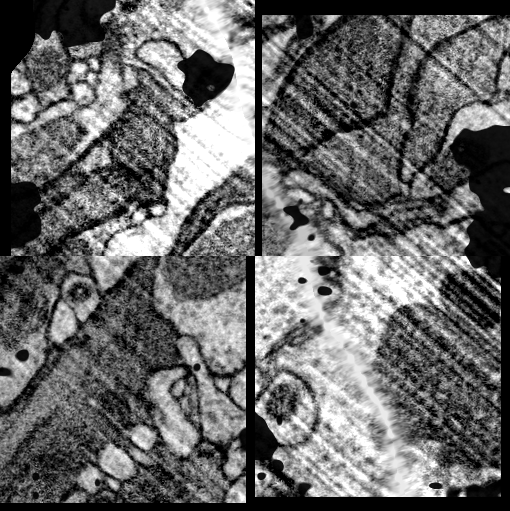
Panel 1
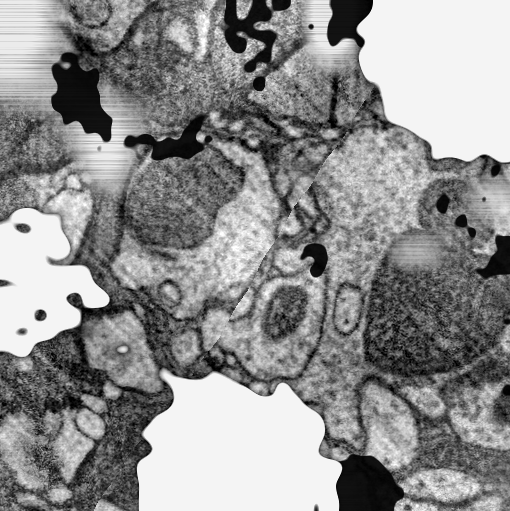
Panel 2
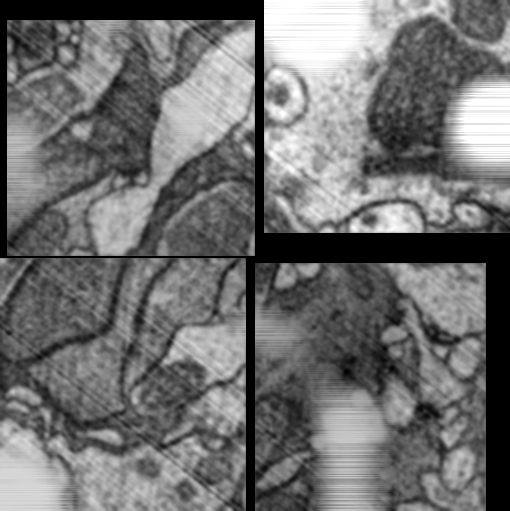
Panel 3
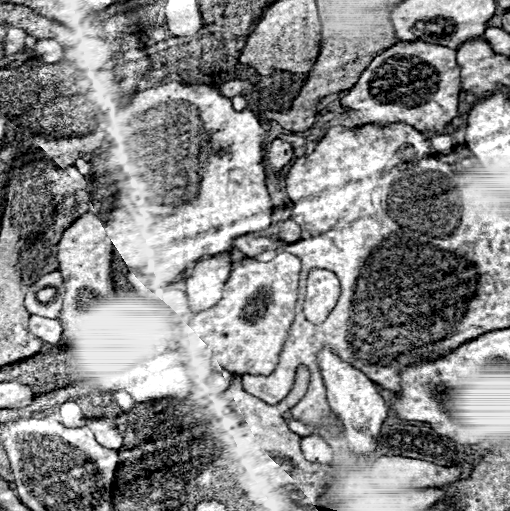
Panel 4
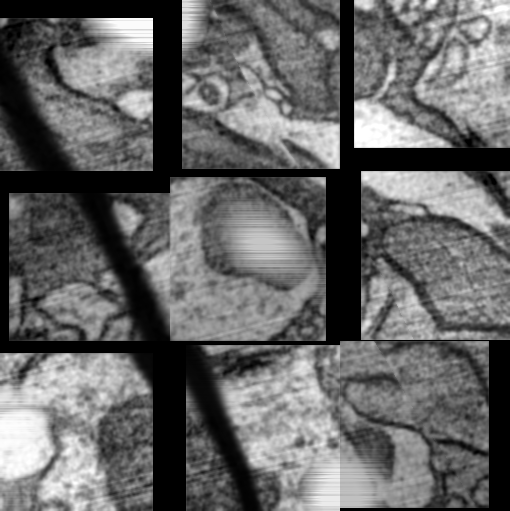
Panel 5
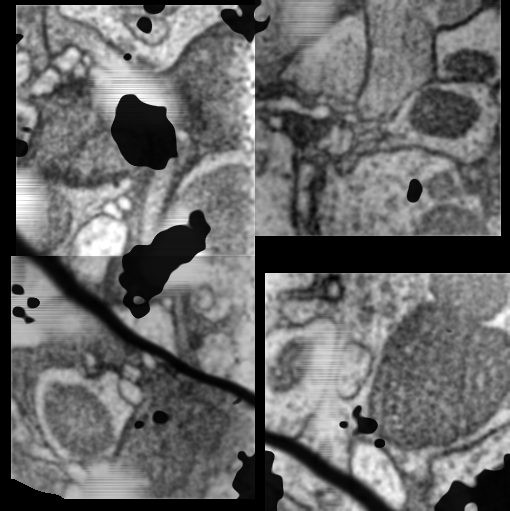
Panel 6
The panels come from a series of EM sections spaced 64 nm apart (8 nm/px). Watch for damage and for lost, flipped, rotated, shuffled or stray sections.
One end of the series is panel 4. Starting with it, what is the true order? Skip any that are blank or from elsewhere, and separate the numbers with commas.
4, 6, 2, 5, 1, 3

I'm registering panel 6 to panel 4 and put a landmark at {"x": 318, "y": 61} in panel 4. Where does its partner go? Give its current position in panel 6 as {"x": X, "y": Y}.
{"x": 359, "y": 83}

